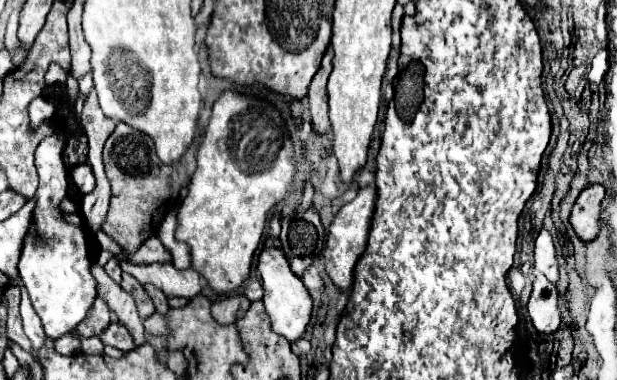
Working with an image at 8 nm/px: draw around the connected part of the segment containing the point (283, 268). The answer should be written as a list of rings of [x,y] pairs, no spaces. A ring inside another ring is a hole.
[[[264,247],[264,251],[260,253],[260,259],[258,259],[258,271],[260,271],[260,279],[262,279],[262,289],[264,289],[262,301],[266,307],[266,315],[270,317],[272,331],[278,335],[284,335],[290,343],[298,341],[302,337],[302,333],[306,331],[306,325],[310,323],[312,297],[308,295],[302,281],[290,271],[290,265],[288,265],[288,259],[284,257],[284,253],[276,247]]]

